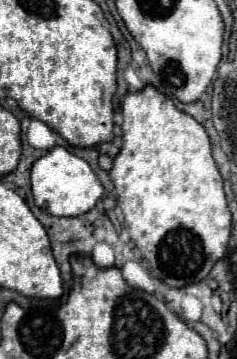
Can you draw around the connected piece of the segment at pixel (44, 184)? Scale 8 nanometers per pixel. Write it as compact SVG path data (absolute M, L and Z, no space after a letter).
M54 146L32 166L32 194L36 206L52 216L80 216L96 206L104 194L102 182L96 178L86 160L68 152L62 146Z

